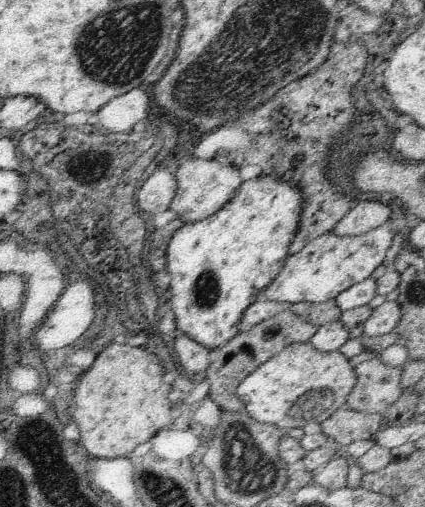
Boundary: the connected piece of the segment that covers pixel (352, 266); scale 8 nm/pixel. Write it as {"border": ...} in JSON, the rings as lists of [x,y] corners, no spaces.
{"border":[[[385,224],[358,236],[337,237],[328,232],[316,237],[301,251],[287,258],[279,275],[265,287],[262,297],[286,306],[334,299],[353,285],[370,278],[377,267],[390,259],[386,254],[394,236],[395,228]]]}

